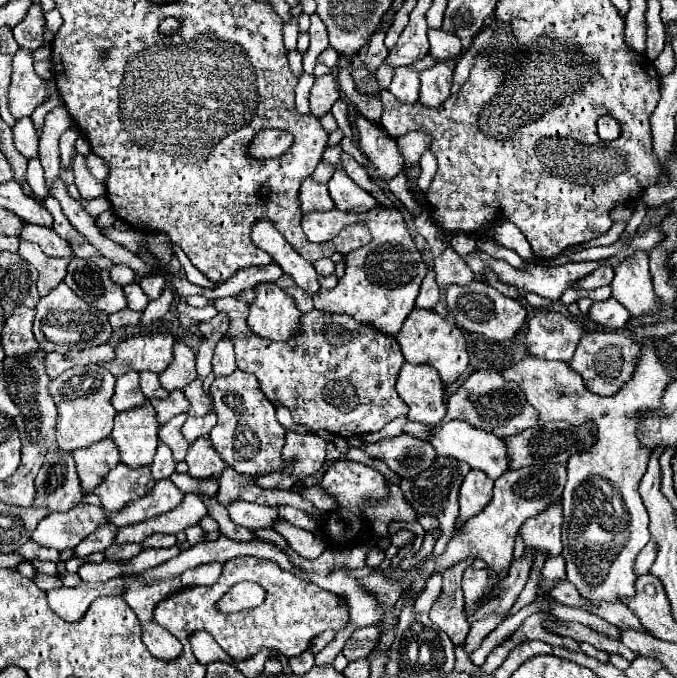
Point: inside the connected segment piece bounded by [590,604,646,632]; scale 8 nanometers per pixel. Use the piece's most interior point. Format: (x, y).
(619, 615)

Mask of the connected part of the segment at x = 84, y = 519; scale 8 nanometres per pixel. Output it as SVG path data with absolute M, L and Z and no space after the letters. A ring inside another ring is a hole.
M76 506L66 512L52 512L32 532L32 540L40 546L66 550L76 548L108 518L96 506Z

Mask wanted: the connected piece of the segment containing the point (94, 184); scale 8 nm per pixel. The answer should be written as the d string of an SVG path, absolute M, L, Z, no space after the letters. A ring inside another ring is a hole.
M76 154L74 156L72 172L74 172L74 178L76 178L74 184L78 186L80 196L84 200L92 200L92 198L98 198L98 196L104 196L106 194L106 184L104 182L98 182L96 178L92 178L90 170L86 168L86 158L82 154Z

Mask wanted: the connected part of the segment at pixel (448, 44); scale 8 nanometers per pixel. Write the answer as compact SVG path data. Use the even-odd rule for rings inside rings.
M442 28L428 30L428 40L430 40L430 56L440 62L456 60L462 54L460 38L450 32L444 32Z

